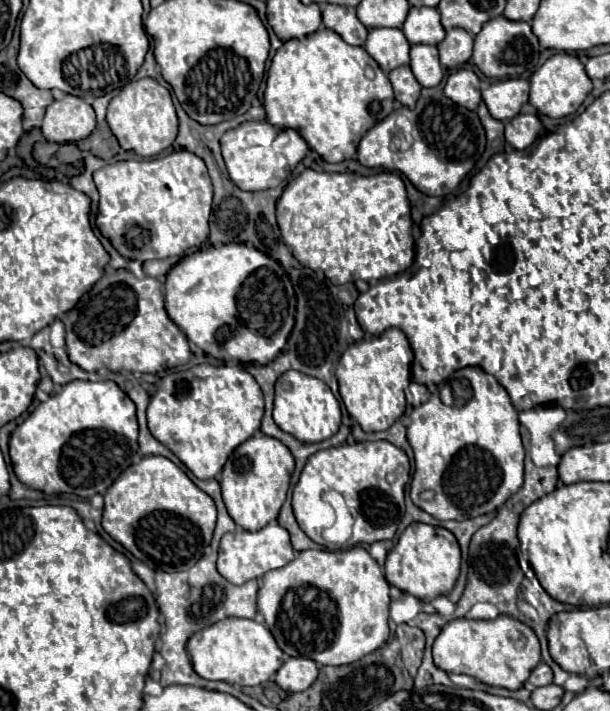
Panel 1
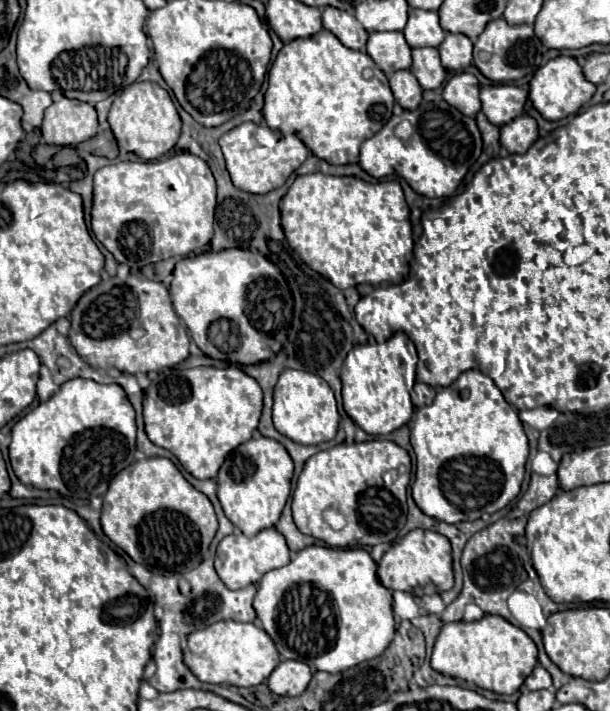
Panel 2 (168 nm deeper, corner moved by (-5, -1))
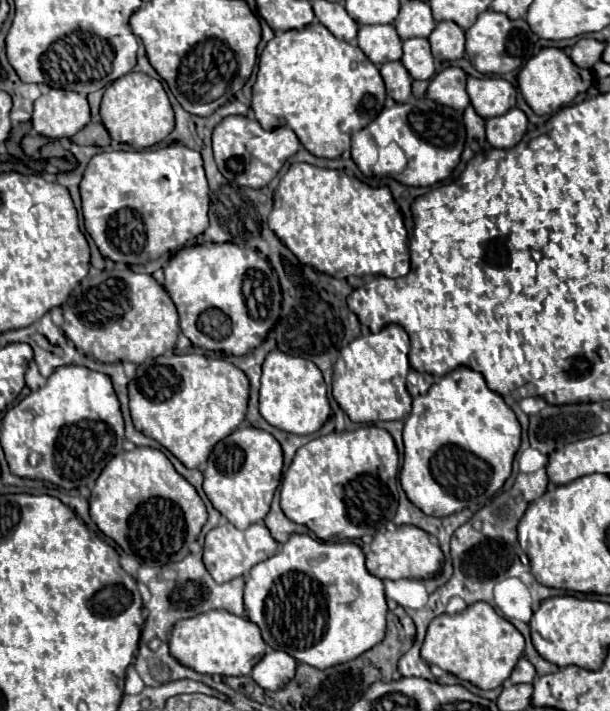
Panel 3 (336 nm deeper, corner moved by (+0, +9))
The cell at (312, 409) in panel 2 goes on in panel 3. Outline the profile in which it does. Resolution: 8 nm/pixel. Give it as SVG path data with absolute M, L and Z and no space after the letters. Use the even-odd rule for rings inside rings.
M281 350L269 352L263 362L259 410L261 410L261 416L271 426L277 426L279 430L285 430L291 434L317 432L327 422L331 412L331 406L327 400L327 386L321 370L305 358L295 358Z

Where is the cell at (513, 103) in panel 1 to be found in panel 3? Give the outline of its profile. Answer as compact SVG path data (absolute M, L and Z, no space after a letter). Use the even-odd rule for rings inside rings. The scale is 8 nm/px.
M469 76L469 80L467 80L467 94L471 96L473 108L483 118L503 116L505 112L509 112L515 106L515 98L517 98L515 86L511 82L507 82L507 80L503 80L503 78L473 78L473 76Z

